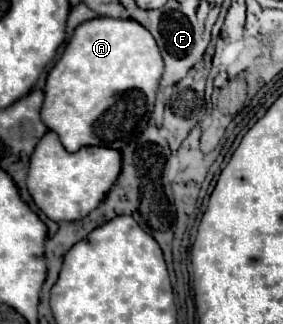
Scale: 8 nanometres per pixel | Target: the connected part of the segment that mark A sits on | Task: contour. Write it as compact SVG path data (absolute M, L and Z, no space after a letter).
M96 17L84 21L76 27L72 39L68 41L62 57L56 61L48 73L42 105L42 121L50 131L56 131L62 145L68 151L78 151L82 145L102 145L112 149L122 149L126 143L136 139L138 129L148 121L156 89L162 77L162 55L150 31L132 19L112 19Z

